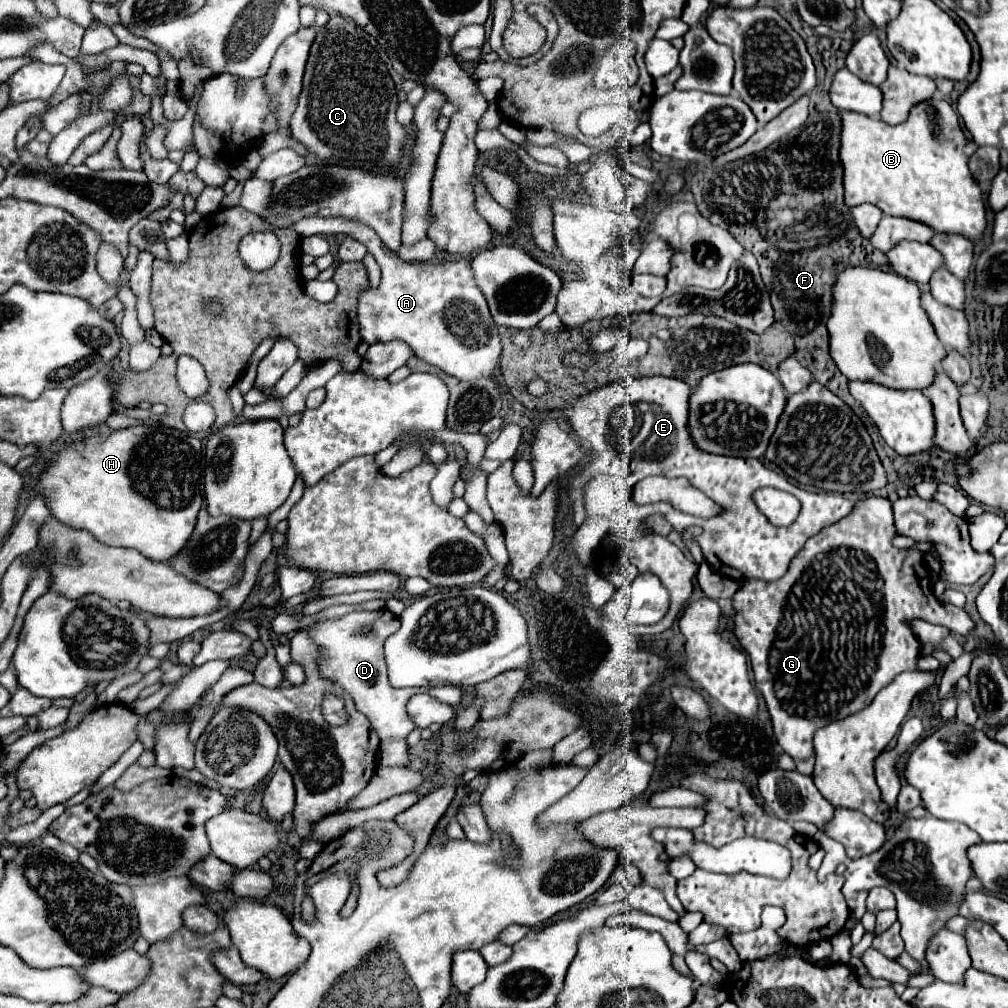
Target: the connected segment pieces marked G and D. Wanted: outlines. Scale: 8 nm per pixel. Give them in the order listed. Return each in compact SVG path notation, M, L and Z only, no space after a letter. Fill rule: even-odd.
M871 497L871 499L863 499L853 507L853 513L845 519L841 519L839 523L823 529L821 533L817 533L815 537L811 537L803 549L793 557L789 571L777 579L777 581L759 581L759 579L751 579L747 581L737 595L733 597L733 605L737 609L735 613L735 635L741 641L741 645L745 647L745 651L751 657L751 667L755 673L755 685L761 691L763 699L767 701L769 713L771 713L771 721L773 721L773 729L775 729L775 737L777 743L781 745L781 749L791 755L793 759L809 759L813 757L813 733L817 729L821 729L821 725L827 725L829 721L837 721L841 717L853 715L857 711L861 711L861 699L873 699L881 687L889 685L899 673L903 671L919 671L917 661L921 655L921 645L909 625L911 619L923 619L929 623L945 623L953 633L961 635L961 637L969 637L973 635L975 623L973 619L959 607L955 605L945 605L937 599L933 599L931 595L931 573L927 569L927 565L923 563L923 553L921 551L913 551L913 549L897 549L893 547L893 539L895 539L897 531L895 531L895 521L893 521L893 507L889 499L881 499L881 497Z
M383 609L383 611L353 611L343 617L332 620L319 620L310 626L310 637L321 648L317 663L320 673L334 683L339 683L355 701L357 711L361 711L377 731L381 739L399 737L405 739L415 727L411 719L407 719L407 701L427 689L395 689L387 679L387 665L383 655L383 641L399 629L399 619ZM371 625L373 631L369 635L355 635L357 629Z

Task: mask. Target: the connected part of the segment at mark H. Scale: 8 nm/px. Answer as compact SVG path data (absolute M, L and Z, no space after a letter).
M165 425L127 427L113 431L107 439L95 435L55 455L47 471L39 477L37 491L47 497L53 517L67 527L85 529L109 547L135 549L151 561L169 563L181 553L185 541L189 541L203 505L201 449L199 439Z

